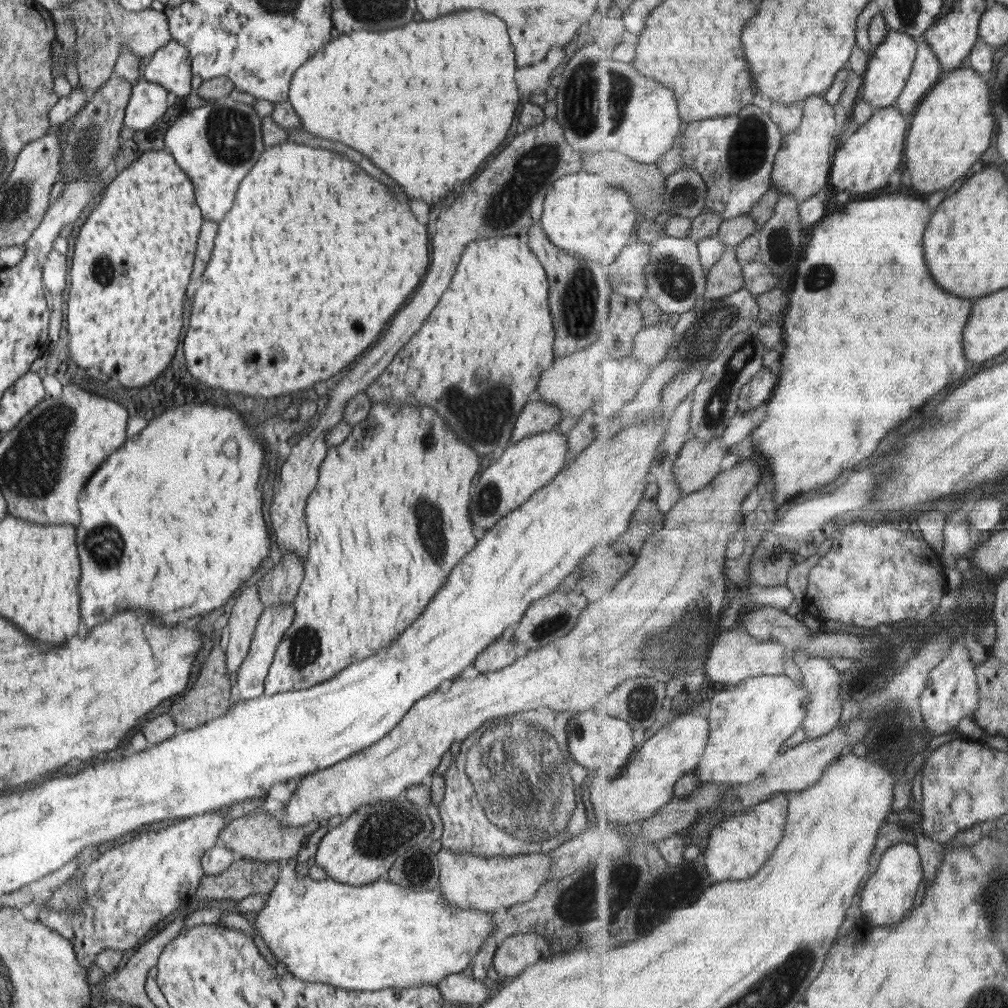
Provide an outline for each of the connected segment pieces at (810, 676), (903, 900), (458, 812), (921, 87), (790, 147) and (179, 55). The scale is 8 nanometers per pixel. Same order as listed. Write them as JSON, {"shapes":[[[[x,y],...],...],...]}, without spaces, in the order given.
{"shapes":[[[[798,651],[795,660],[799,665],[799,671],[805,674],[806,685],[811,690],[811,706],[805,723],[808,738],[817,739],[830,734],[843,722],[844,691],[842,686],[843,672],[840,672],[832,660],[825,657],[811,657],[809,654]]],[[[901,842],[889,848],[882,856],[878,870],[869,879],[862,895],[862,907],[874,925],[895,925],[914,910],[924,894],[927,878],[919,846]]],[[[452,765],[444,774],[445,795],[439,804],[439,813],[442,817],[444,831],[441,837],[443,848],[452,852],[469,852],[478,856],[492,857],[496,854],[518,854],[523,847],[523,841],[514,834],[508,833],[499,826],[488,821],[479,799],[475,795],[475,787],[470,778],[466,778],[464,768],[458,770]]],[[[926,37],[919,44],[919,60],[898,102],[898,107],[909,114],[917,113],[928,94],[944,79],[947,72]]],[[[812,96],[804,101],[805,119],[795,133],[788,133],[783,149],[779,152],[774,172],[775,186],[782,193],[791,192],[799,202],[806,202],[817,194],[830,192],[830,176],[834,170],[834,140],[838,136],[836,106],[826,96]]],[[[170,40],[147,60],[144,79],[164,87],[171,97],[187,97],[191,93],[190,80],[193,72],[190,66],[188,50]]]]}

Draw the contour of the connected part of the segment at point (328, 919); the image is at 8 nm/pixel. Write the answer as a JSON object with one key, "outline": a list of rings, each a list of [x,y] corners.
{"outline":[[[294,858],[287,861],[288,866],[284,866],[282,872],[280,871],[274,890],[267,894],[269,897],[268,901],[266,901],[266,907],[262,907],[260,911],[247,915],[250,921],[256,925],[257,934],[262,934],[264,942],[278,958],[278,962],[286,963],[286,966],[288,966],[287,972],[292,973],[296,978],[302,978],[313,983],[318,981],[322,984],[330,984],[338,988],[356,991],[380,991],[392,986],[394,988],[408,988],[426,986],[428,984],[437,985],[443,978],[466,970],[473,958],[478,954],[478,951],[485,945],[485,940],[493,932],[494,935],[497,935],[496,918],[499,915],[498,913],[465,909],[460,908],[458,905],[453,905],[445,899],[445,896],[441,893],[441,888],[438,886],[430,890],[410,890],[410,888],[404,888],[404,886],[390,882],[386,877],[362,886],[350,886],[343,882],[336,882],[329,877],[322,881],[314,881],[309,876],[301,877],[294,872],[294,864],[296,864]]]}

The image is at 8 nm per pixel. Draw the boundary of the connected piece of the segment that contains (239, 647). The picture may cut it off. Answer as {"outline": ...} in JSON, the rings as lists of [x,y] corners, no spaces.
{"outline":[[[259,584],[247,588],[236,598],[224,639],[226,664],[231,682],[236,680],[240,665],[250,651],[251,640],[264,609]]]}

